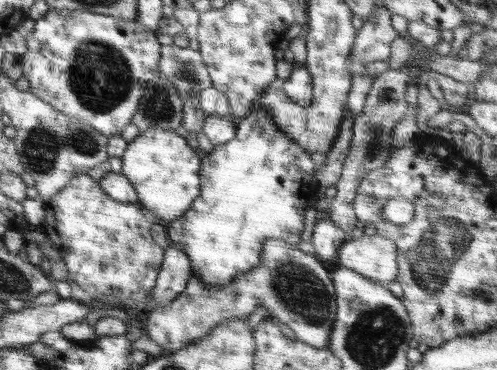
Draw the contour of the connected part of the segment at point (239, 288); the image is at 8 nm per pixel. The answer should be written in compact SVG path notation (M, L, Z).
M268 239L262 245L260 253L260 265L258 268L248 271L246 274L238 275L231 283L224 287L205 285L200 277L192 277L186 288L178 296L164 302L162 306L156 306L148 310L146 331L152 341L156 341L164 350L176 352L181 350L192 340L198 340L208 334L210 330L222 324L224 320L232 320L236 317L249 318L250 314L261 306L266 306L269 317L278 318L292 329L296 340L303 341L318 349L330 350L330 333L336 317L336 292L331 281L332 268L315 256L300 251L299 245L292 245L282 239Z

